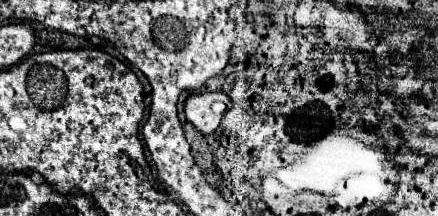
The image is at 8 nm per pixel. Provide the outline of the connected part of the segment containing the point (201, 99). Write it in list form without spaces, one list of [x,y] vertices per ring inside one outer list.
[[[198,93],[190,95],[184,105],[186,121],[192,123],[202,135],[210,135],[218,129],[222,115],[232,107],[232,101],[226,93]]]

